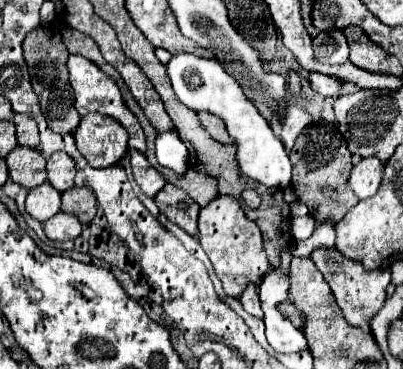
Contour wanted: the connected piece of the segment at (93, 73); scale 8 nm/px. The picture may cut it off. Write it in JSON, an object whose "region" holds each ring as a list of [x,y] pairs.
{"region":[[[70,55],[70,57],[68,57],[68,71],[70,71],[70,85],[72,85],[74,97],[76,97],[76,101],[74,101],[76,111],[78,111],[82,117],[88,115],[90,111],[102,113],[102,115],[112,115],[112,117],[128,131],[128,135],[130,135],[130,147],[144,153],[144,151],[146,151],[144,131],[142,131],[138,119],[134,117],[134,113],[124,105],[118,85],[116,85],[110,77],[106,77],[106,75],[98,69],[96,63],[92,63],[90,59],[86,59],[86,57],[82,57],[82,55]]]}

